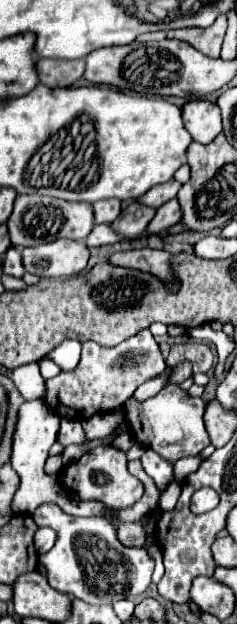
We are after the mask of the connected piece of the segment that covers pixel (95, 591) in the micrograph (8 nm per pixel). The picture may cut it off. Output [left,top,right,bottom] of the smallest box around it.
[31,503,153,605]

